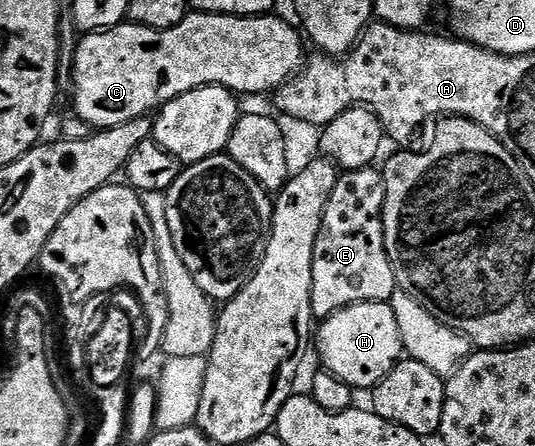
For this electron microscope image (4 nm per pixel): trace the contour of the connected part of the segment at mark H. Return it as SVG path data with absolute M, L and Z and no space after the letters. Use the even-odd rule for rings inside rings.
M391 303L351 304L333 316L323 317L324 324L315 329L314 344L320 355L323 371L334 374L352 388L373 389L405 355L402 334L398 334L398 321L394 318Z

